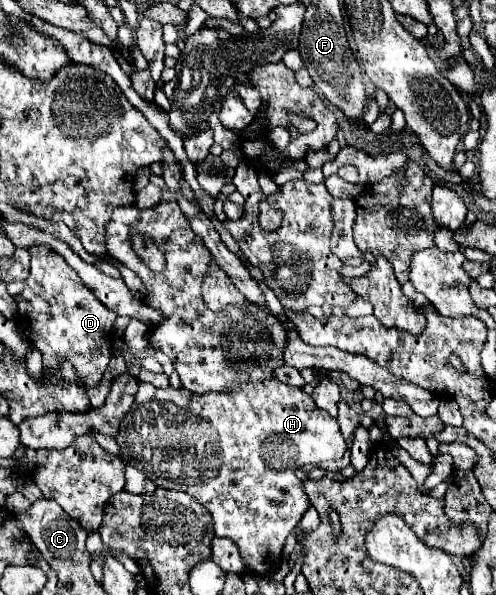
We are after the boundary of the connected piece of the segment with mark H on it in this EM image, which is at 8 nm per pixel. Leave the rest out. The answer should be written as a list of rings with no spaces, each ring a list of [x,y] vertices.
[[[278,380],[240,384],[230,392],[210,392],[206,396],[192,394],[184,388],[156,388],[140,382],[138,396],[126,420],[122,420],[122,432],[118,432],[116,442],[120,444],[122,458],[138,466],[158,488],[188,492],[204,504],[214,516],[216,536],[234,540],[246,568],[258,576],[274,568],[286,536],[310,508],[310,500],[296,470],[324,460],[338,460],[348,448],[336,418],[320,410],[304,390]]]

